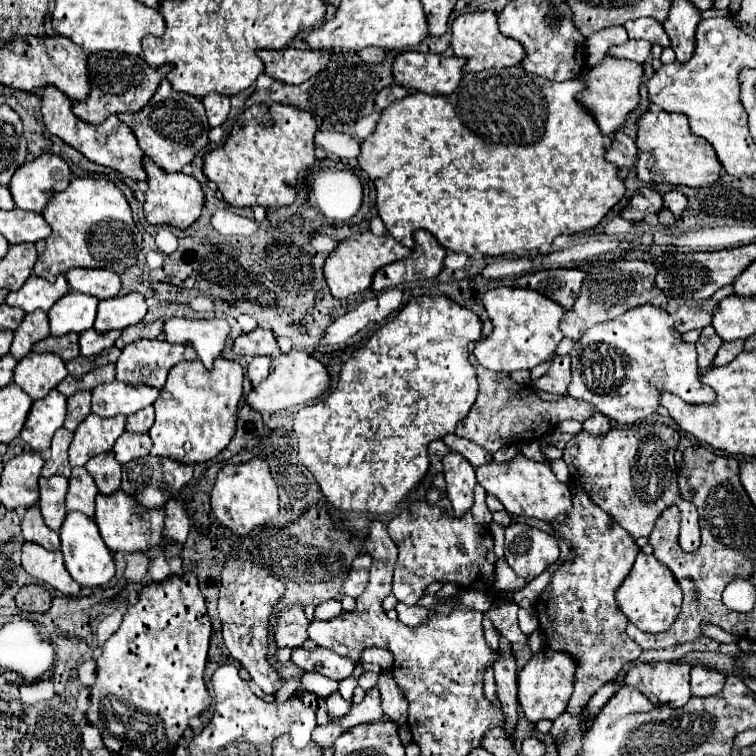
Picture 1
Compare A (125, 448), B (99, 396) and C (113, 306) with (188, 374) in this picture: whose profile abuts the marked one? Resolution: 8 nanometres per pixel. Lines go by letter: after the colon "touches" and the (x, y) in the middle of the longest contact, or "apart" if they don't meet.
A: touches (151, 442)
B: touches (156, 397)
C: apart

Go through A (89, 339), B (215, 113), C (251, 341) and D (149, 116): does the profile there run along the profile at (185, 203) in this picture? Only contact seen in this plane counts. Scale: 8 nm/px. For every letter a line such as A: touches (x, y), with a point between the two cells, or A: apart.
A: apart
B: apart
C: apart
D: touches (159, 166)

